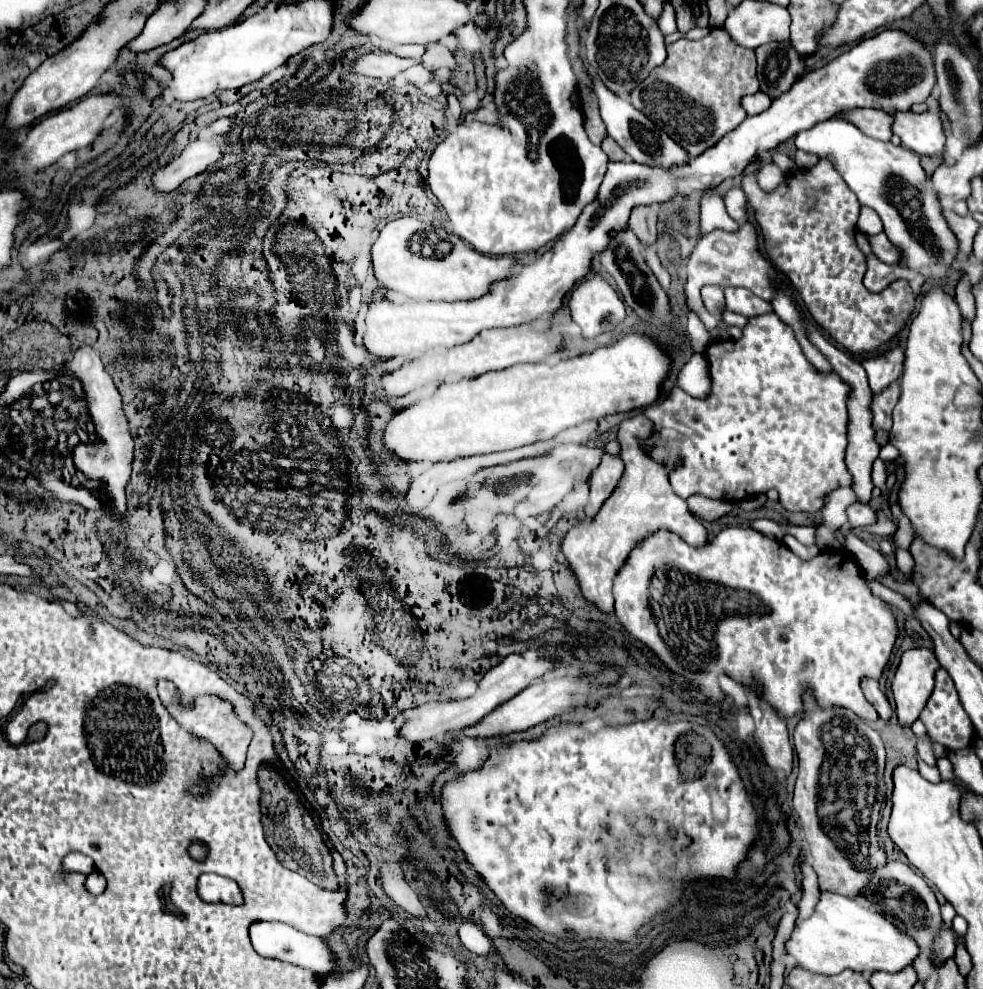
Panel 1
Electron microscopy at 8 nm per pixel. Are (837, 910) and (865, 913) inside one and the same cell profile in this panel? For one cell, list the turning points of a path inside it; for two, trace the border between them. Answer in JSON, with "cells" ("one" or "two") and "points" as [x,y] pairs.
{"cells":"one","points":[[849,917]]}

